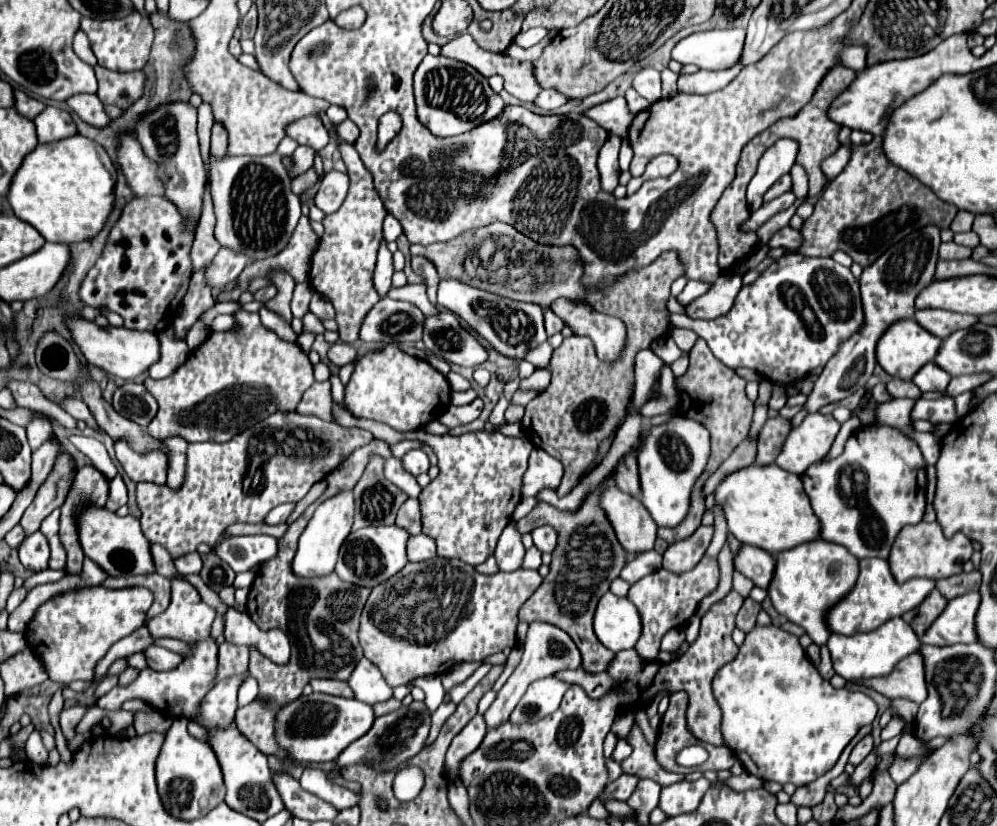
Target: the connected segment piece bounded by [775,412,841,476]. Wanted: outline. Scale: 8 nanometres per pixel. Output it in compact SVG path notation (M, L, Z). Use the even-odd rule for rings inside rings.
M809 414L789 432L779 456L775 458L775 464L791 474L801 476L801 472L805 472L811 464L823 460L829 454L839 428L841 424L831 414Z

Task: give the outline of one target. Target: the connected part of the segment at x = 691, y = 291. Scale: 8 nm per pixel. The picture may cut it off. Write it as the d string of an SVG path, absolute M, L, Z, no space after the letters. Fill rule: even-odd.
M691 280L691 282L685 286L685 290L677 296L677 302L679 302L679 304L689 304L691 300L703 296L709 288L711 288L711 286L705 284L705 282L695 282L695 280Z

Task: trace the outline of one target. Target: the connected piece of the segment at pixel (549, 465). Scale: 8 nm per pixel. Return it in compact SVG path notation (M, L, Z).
M535 448L529 456L529 468L523 478L523 496L537 496L543 488L557 490L561 478L563 464L541 448Z

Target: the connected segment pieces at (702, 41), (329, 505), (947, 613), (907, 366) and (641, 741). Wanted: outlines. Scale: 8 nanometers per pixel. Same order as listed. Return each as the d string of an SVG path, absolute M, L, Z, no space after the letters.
M709 30L679 40L671 58L679 64L695 64L703 70L723 70L733 66L743 50L745 30Z
M339 492L333 498L325 500L313 514L313 518L309 520L307 528L303 530L301 538L299 538L299 548L293 560L293 572L301 578L313 578L313 576L325 576L331 574L335 570L335 562L337 562L337 554L339 548L343 544L343 540L349 536L351 526L353 526L353 492Z
M969 592L949 600L947 608L935 618L935 624L919 638L921 644L951 646L977 642L975 612L979 608L979 598L979 592Z
M903 318L895 324L891 324L891 328L887 328L887 332L879 338L877 342L877 362L879 366L891 374L893 378L901 378L901 380L911 380L915 376L915 372L931 362L935 358L935 354L939 352L941 340L935 338L933 334L925 332L925 328L921 328L913 318Z
M633 726L631 732L633 734L629 736L627 742L633 746L633 754L621 762L621 768L625 774L651 778L661 786L684 780L685 775L683 774L665 772L663 768L659 768L659 764L655 762L654 748L643 738L643 734L637 726Z

